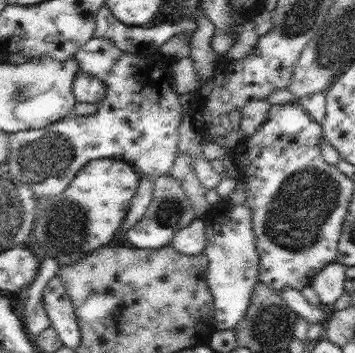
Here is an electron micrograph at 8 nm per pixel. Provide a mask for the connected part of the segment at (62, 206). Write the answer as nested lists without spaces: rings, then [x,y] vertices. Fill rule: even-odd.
[[[117,158],[90,160],[62,195],[42,201],[45,207],[38,210],[32,231],[36,241],[61,266],[81,260],[87,253],[110,243],[128,213],[139,181],[139,173],[128,162]]]

